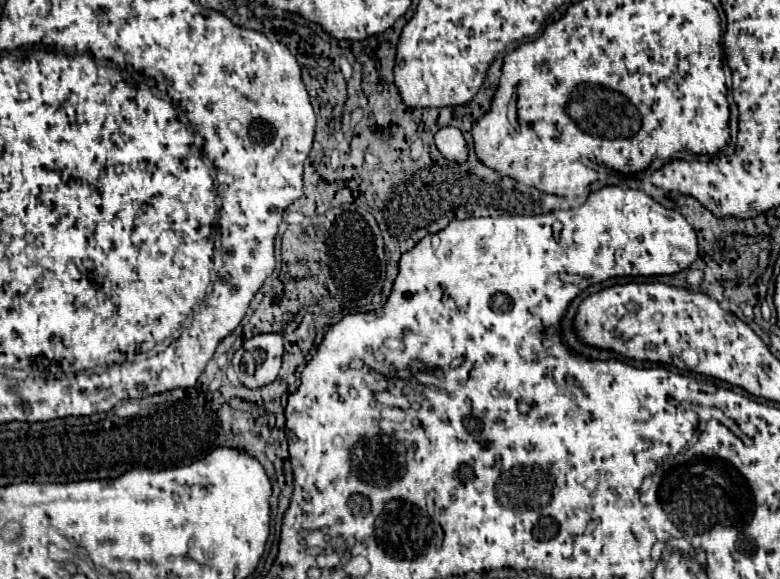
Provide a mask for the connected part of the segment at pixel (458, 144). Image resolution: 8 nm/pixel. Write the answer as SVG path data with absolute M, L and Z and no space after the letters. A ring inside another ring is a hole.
M446 126L442 130L438 130L438 134L434 136L438 150L448 158L448 160L456 160L456 162L464 162L466 160L466 142L464 136L458 128Z

